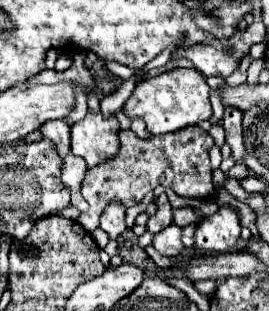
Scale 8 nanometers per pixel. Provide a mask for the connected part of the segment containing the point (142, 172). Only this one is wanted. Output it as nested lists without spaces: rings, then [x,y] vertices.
[[[188,126],[176,134],[166,136],[152,136],[152,138],[138,138],[132,130],[120,130],[120,150],[116,158],[102,162],[86,172],[82,182],[82,196],[90,204],[86,214],[80,214],[78,222],[88,230],[94,232],[100,224],[102,210],[112,202],[122,202],[124,206],[138,204],[144,194],[152,192],[156,186],[172,188],[178,196],[188,198],[208,198],[214,194],[212,186],[212,168],[208,152],[214,146],[214,138],[200,130],[198,126]]]

